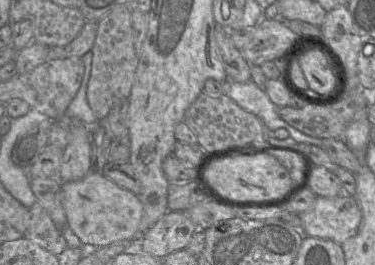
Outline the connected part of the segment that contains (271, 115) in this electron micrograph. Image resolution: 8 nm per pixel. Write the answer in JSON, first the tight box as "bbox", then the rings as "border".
{"bbox":[226,79,314,143],"border":[[[226,79],[226,93],[239,107],[258,117],[269,130],[286,129],[289,137],[307,143],[314,137],[287,124],[279,115],[277,107],[273,104],[265,90],[259,88],[252,80],[246,83],[238,83]]]}

